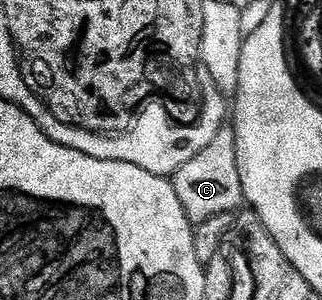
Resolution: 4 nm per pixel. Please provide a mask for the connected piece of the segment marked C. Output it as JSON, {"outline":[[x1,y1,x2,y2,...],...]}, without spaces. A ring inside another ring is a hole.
{"outline":[[224,125,206,148,200,149,184,169,172,177,180,201,186,209,190,222,197,225,217,215,237,212,243,206,240,165,236,161,236,137,233,126]]}

